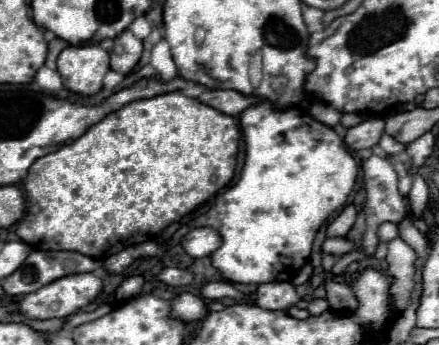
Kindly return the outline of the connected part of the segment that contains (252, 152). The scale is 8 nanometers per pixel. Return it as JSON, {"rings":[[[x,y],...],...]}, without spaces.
{"rings":[[[270,101],[248,107],[240,115],[240,127],[246,141],[246,161],[238,183],[218,193],[214,207],[188,223],[190,227],[212,227],[220,233],[222,245],[210,255],[210,259],[222,273],[224,281],[244,285],[292,281],[310,257],[316,231],[336,209],[346,203],[350,191],[354,189],[358,165],[340,135],[332,127],[316,121],[308,111],[300,111],[304,109],[280,109]]]}

